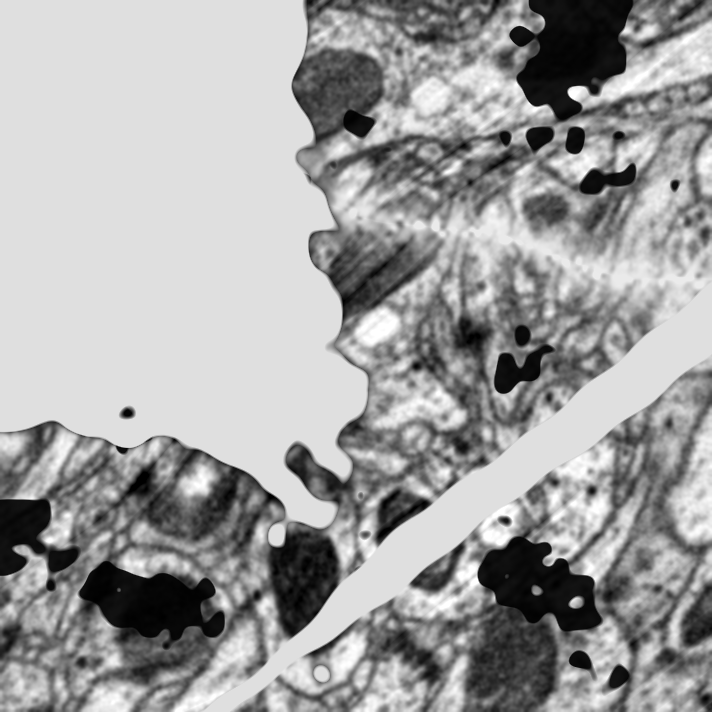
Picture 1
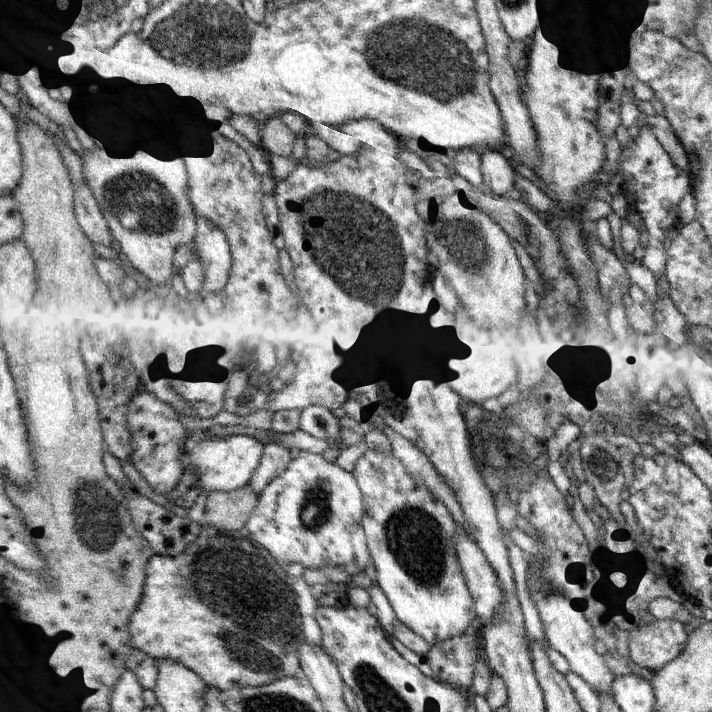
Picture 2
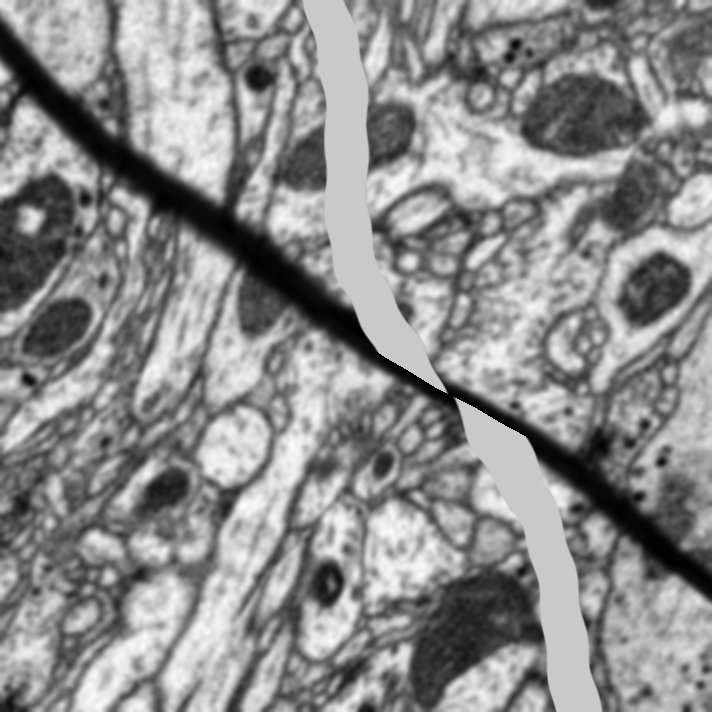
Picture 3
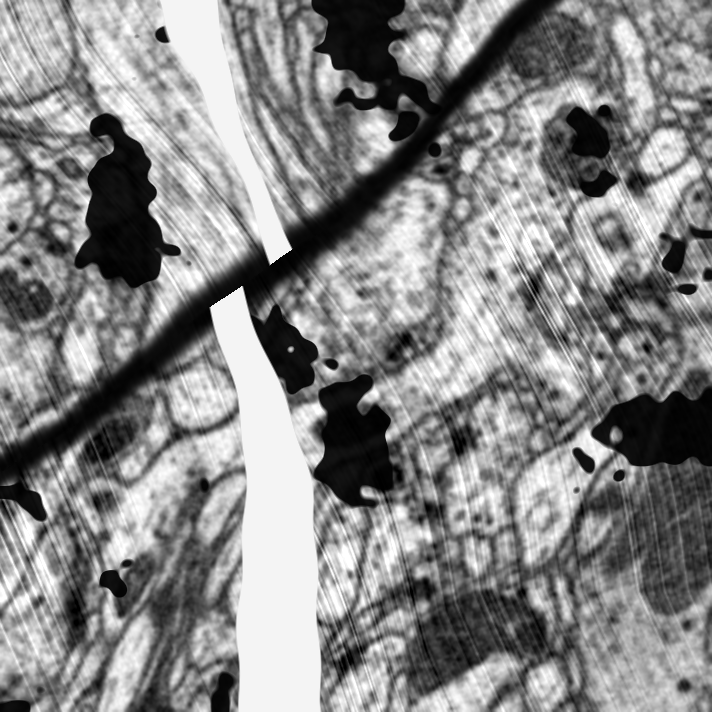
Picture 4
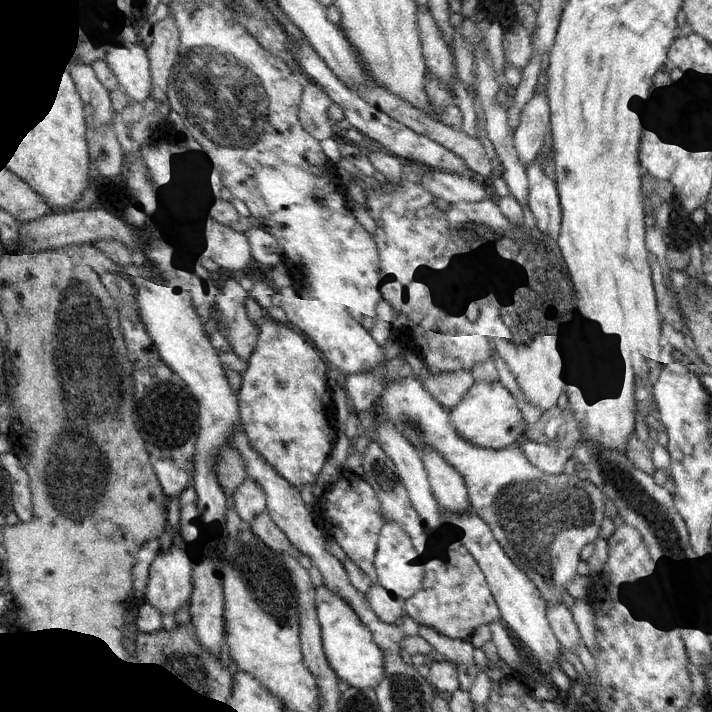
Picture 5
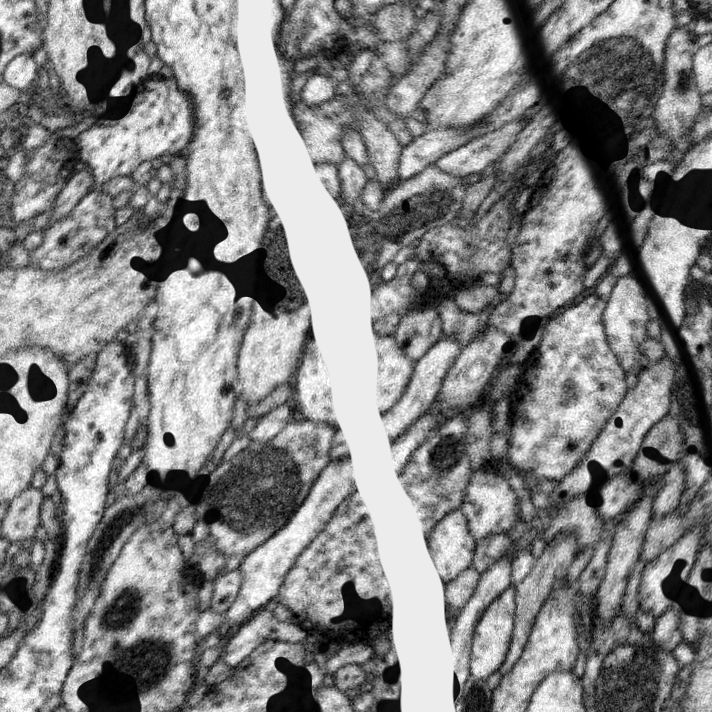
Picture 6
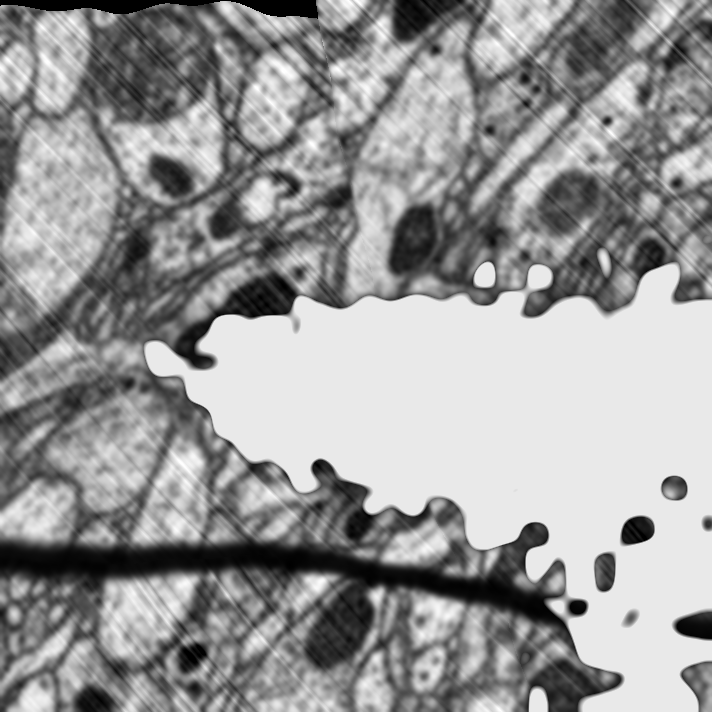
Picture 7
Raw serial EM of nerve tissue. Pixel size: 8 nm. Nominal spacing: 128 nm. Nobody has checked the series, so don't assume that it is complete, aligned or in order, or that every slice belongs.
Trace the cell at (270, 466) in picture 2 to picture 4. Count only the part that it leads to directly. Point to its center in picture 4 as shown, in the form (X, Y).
(478, 558)

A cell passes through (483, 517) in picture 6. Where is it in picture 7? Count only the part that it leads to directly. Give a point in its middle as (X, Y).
(428, 671)

